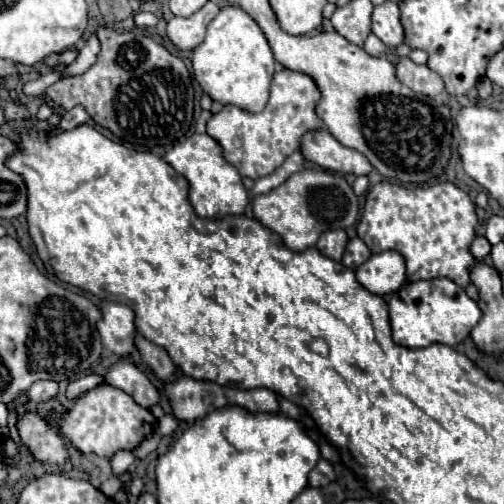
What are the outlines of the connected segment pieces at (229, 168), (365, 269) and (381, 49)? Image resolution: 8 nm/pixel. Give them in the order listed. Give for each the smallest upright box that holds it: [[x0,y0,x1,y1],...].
[[165,134,247,218],[355,250,405,296],[363,34,387,58]]

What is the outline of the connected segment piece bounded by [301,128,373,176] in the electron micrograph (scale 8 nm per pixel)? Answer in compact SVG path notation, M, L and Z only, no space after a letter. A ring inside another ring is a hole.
M325 128L307 132L301 140L301 152L307 160L319 164L325 170L341 174L369 174L371 162L357 150L341 146Z

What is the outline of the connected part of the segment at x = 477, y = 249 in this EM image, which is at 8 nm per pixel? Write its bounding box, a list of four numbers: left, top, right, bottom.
[469,236,491,260]

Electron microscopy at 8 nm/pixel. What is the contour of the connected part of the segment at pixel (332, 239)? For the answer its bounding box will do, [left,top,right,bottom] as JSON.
[317,230,347,260]

